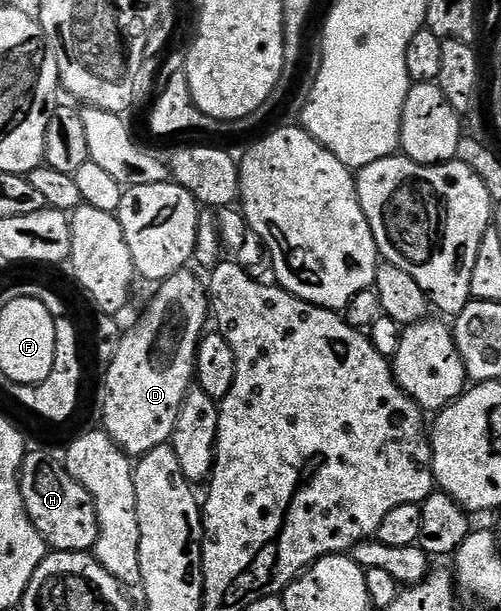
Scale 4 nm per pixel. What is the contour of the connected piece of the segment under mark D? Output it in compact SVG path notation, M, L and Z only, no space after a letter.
M191 271L175 272L156 287L157 295L145 315L124 331L124 338L108 359L105 403L101 406L103 429L133 460L172 439L185 397L195 382L197 349L206 333L211 307L206 283Z

